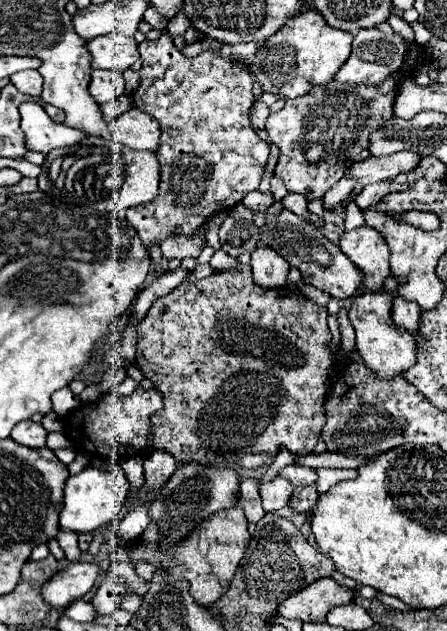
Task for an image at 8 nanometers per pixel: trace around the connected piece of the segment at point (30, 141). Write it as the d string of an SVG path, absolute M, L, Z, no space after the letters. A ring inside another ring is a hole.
M24 102L20 106L22 114L22 132L24 132L24 144L32 152L48 154L54 148L64 148L70 144L76 144L86 134L74 128L68 128L66 124L52 122L50 116L46 116L44 108L36 102Z

